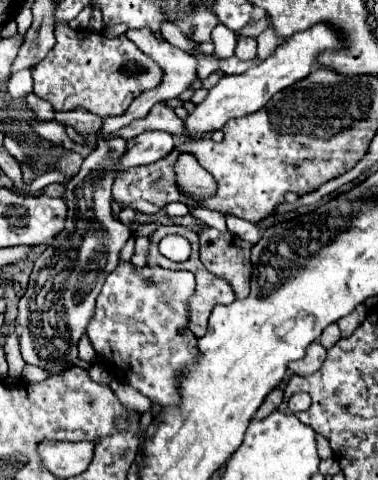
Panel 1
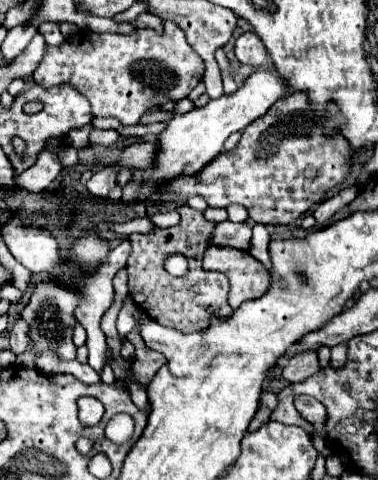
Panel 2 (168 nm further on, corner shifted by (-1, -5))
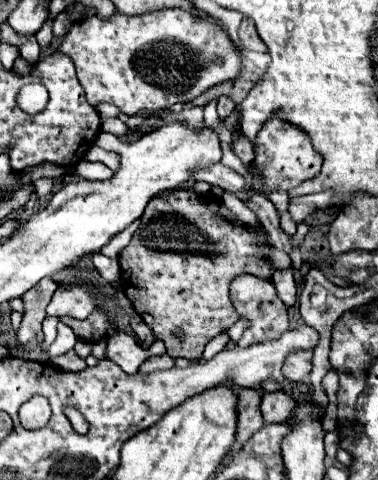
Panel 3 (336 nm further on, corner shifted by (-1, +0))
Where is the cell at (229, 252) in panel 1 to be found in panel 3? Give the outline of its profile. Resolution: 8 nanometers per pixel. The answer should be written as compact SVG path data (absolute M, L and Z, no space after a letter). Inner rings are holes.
M240 274L230 284L230 300L238 312L240 318L246 318L250 326L244 330L242 338L238 340L240 348L264 342L264 340L276 340L288 330L288 314L284 302L276 296L276 288L268 280L260 280L252 274Z

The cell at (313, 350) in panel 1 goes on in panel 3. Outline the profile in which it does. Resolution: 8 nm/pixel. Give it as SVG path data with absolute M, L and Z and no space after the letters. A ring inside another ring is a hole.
M310 350L308 352L296 352L296 354L288 356L288 360L284 362L284 368L282 368L284 376L288 380L296 380L296 382L308 380L310 370L312 370L312 352Z

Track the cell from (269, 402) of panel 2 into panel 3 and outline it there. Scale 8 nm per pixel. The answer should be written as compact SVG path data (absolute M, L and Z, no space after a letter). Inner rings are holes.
M242 388L238 402L238 432L236 440L244 444L254 432L264 426L262 412L260 412L260 394L254 388Z

